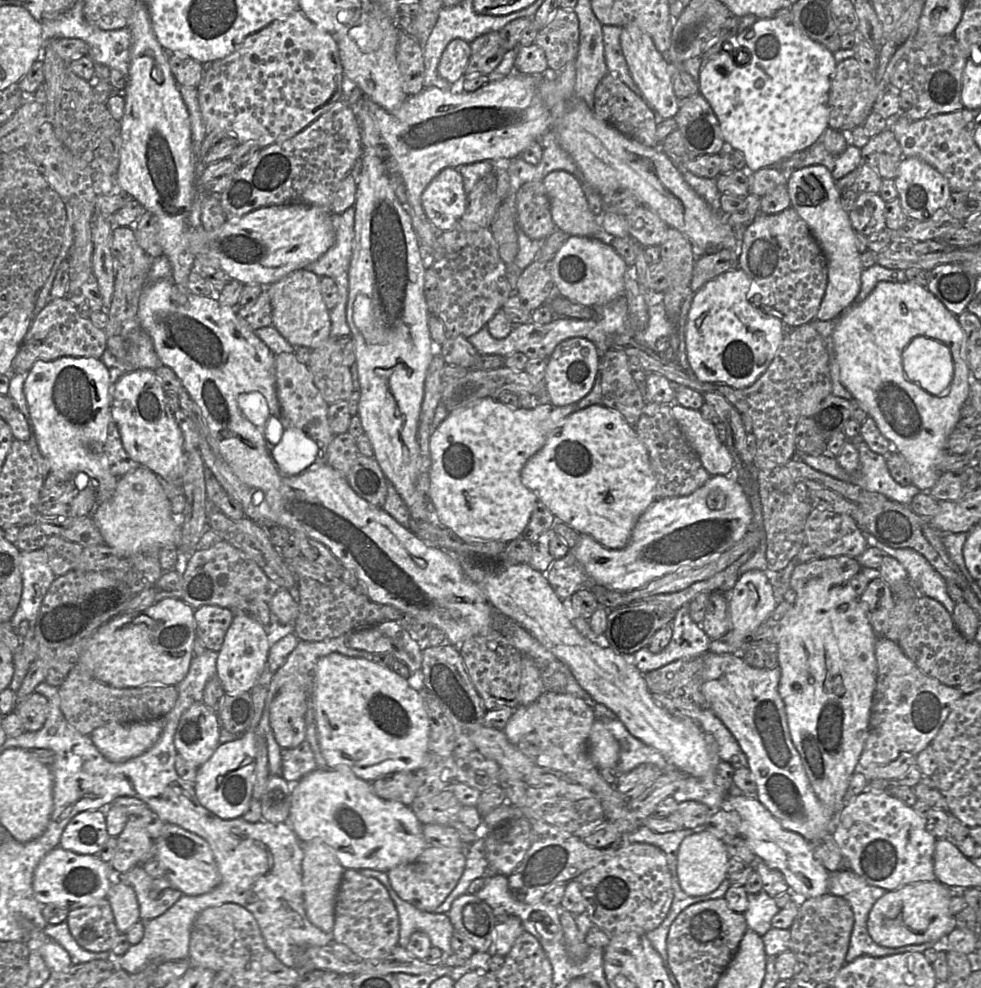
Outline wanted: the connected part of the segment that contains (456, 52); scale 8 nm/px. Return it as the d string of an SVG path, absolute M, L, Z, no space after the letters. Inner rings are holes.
M459 38L451 40L438 64L440 78L450 84L459 84L465 77L470 54L470 43Z

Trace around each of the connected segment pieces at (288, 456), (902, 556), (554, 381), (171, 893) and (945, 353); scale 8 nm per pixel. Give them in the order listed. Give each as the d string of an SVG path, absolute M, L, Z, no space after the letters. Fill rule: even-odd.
M293 426L283 427L279 441L271 448L275 464L287 476L307 470L315 462L317 454L317 443Z
M862 531L869 547L879 548L886 555L895 558L907 571L909 581L920 595L941 603L953 615L955 602L947 592L946 580L918 552L910 548L892 548L880 542L867 531Z
M574 337L559 343L547 360L543 380L548 402L554 406L577 403L591 391L599 369L600 356L593 342Z
M135 866L121 874L119 881L134 889L140 909L140 921L161 916L182 896L181 891L167 877L152 878L141 866Z
M925 336L914 337L903 351L903 370L909 380L935 396L943 396L953 379L950 349Z

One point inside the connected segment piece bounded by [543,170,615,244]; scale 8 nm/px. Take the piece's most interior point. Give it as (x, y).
(570, 211)

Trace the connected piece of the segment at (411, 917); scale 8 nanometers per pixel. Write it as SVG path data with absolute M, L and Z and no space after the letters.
M360 869L360 874L377 879L387 890L395 904L399 917L398 945L405 948L412 933L425 933L433 947L439 948L444 955L453 954L451 938L454 927L446 913L430 913L421 911L412 904L401 899L391 887L387 872L374 869Z

